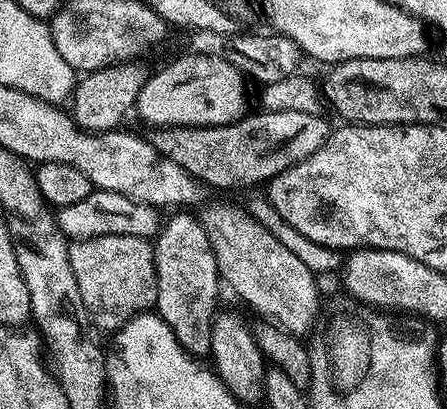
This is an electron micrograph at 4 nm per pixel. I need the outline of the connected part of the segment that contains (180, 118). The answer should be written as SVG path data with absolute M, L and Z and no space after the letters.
M189 53L186 57L177 57L170 65L165 65L157 74L146 76L143 91L139 91L139 99L135 106L138 113L149 127L162 125L230 125L246 116L245 85L247 81L237 68L224 55L208 57L205 53Z

